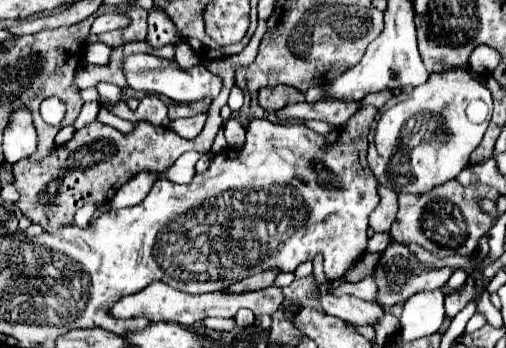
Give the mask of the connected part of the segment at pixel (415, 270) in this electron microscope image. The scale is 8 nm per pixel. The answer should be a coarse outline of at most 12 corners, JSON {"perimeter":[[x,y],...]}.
{"perimeter":[[402,244],[374,270],[380,306],[444,286],[450,268],[424,270]]}

